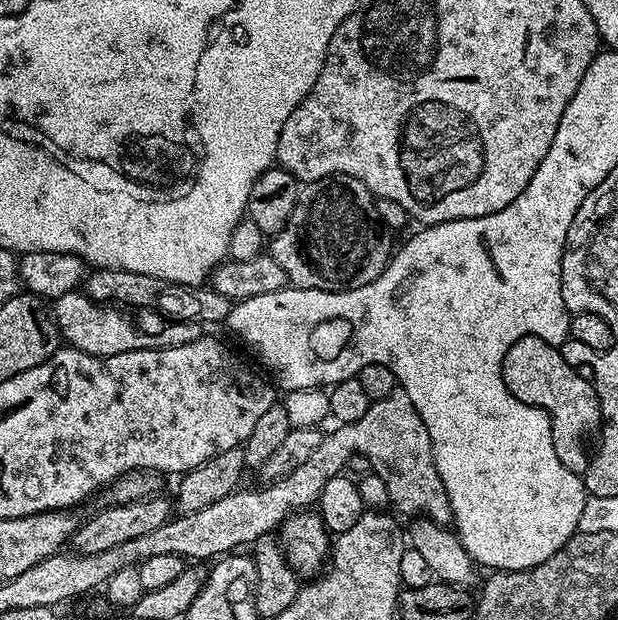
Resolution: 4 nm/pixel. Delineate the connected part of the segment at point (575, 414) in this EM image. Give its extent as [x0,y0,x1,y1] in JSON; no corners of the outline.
[504,335,601,475]

